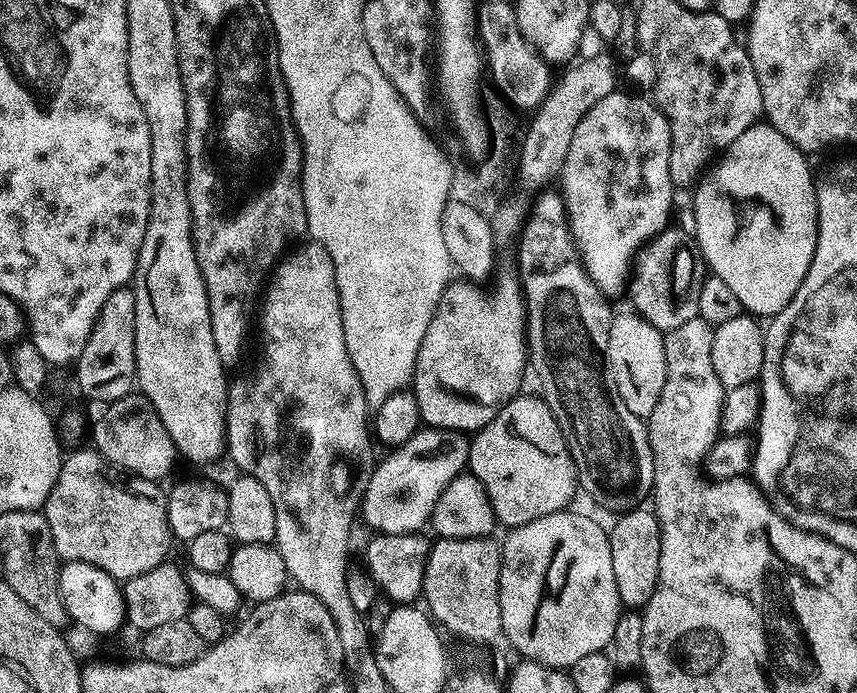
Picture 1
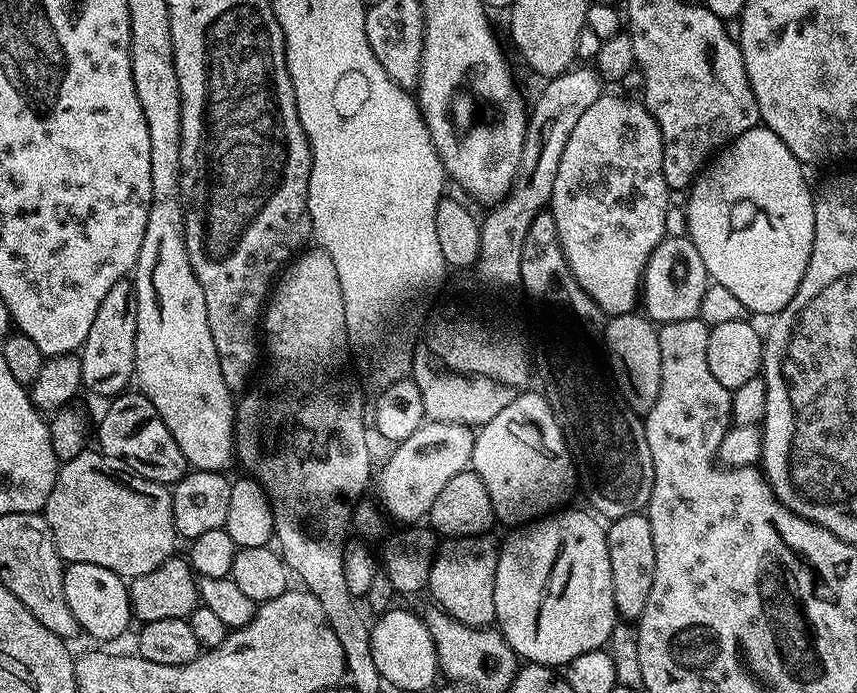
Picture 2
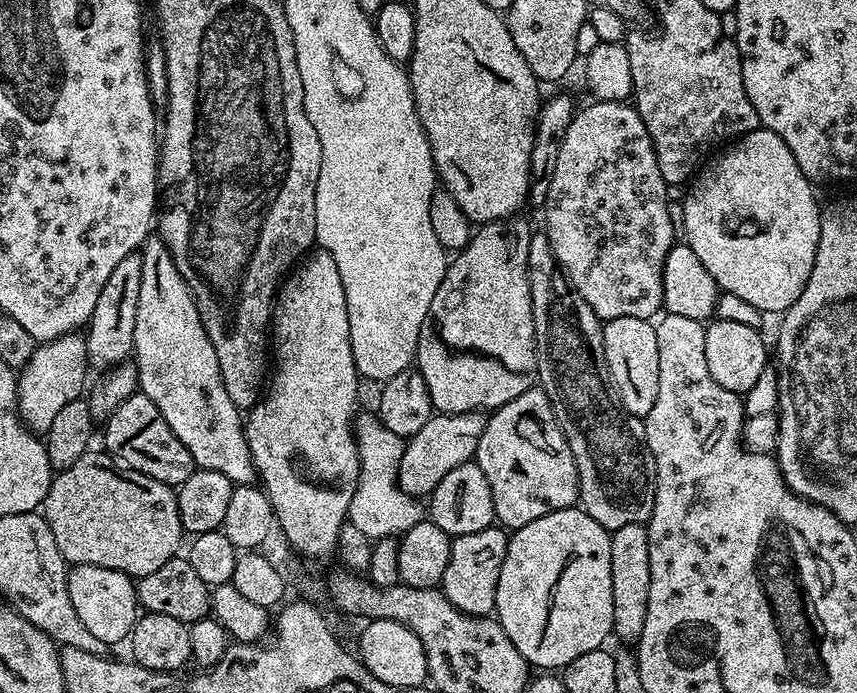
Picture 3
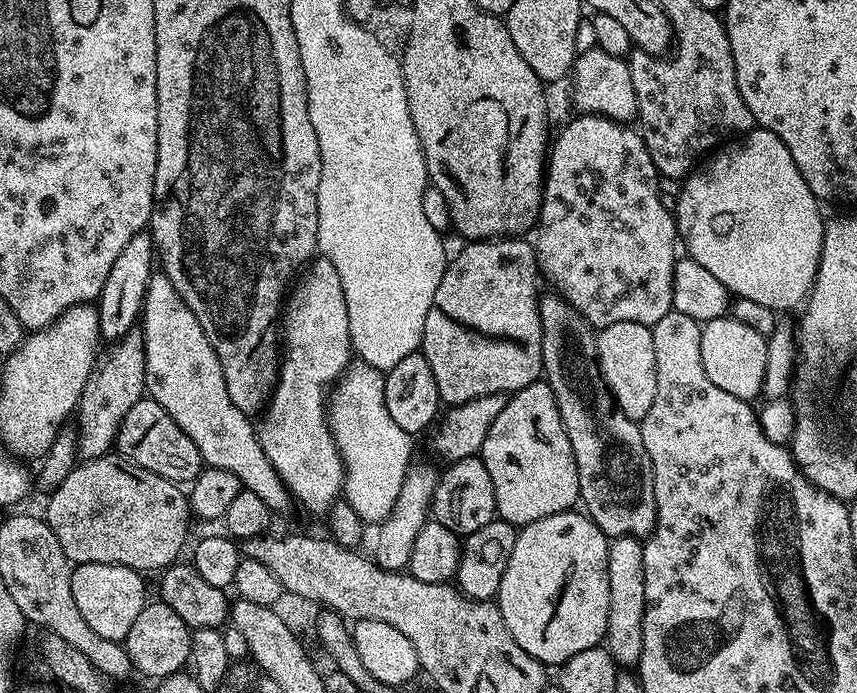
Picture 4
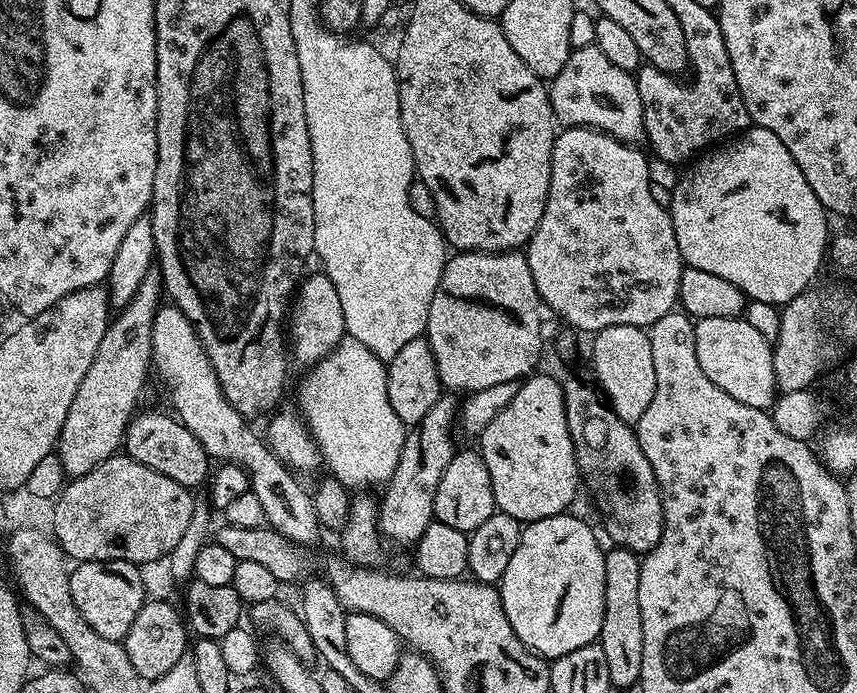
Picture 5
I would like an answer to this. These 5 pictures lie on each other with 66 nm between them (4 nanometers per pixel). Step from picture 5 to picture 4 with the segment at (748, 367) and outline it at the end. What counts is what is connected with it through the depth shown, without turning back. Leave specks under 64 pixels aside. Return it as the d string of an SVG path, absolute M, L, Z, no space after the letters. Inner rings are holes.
M731 315L719 316L713 320L703 321L700 333L702 334L702 370L706 370L706 378L710 378L710 382L714 382L714 386L718 386L718 390L726 390L726 394L734 394L734 398L742 398L749 402L755 401L755 396L759 397L764 391L766 350L768 349L768 342L765 336L758 334L758 330L750 330L750 326L742 326L742 322L732 319Z

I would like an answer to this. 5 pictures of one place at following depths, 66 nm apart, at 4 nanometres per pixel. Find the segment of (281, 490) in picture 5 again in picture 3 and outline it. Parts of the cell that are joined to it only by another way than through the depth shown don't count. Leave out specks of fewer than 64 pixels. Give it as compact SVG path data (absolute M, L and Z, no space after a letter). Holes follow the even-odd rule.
M159 238L149 239L142 248L142 286L138 290L138 318L134 318L132 350L136 373L140 376L139 391L144 392L158 410L162 410L166 426L170 426L170 430L178 434L178 442L190 450L190 458L194 458L197 468L218 470L218 474L226 474L233 485L256 484L258 477L250 458L241 409L236 408L234 402L230 402L230 394L226 394L218 354L202 326L194 294L190 286L186 286L182 274L178 274L178 266L174 266L170 250Z

